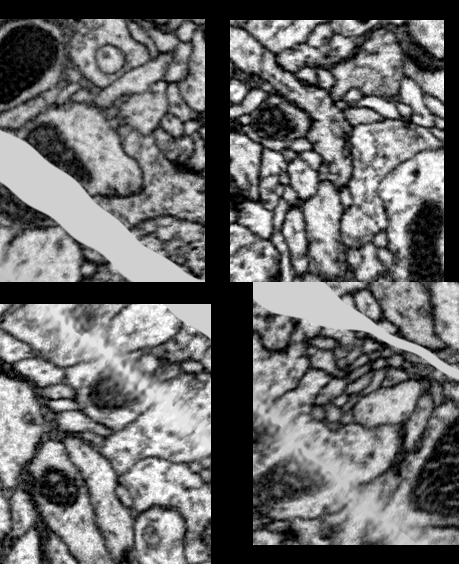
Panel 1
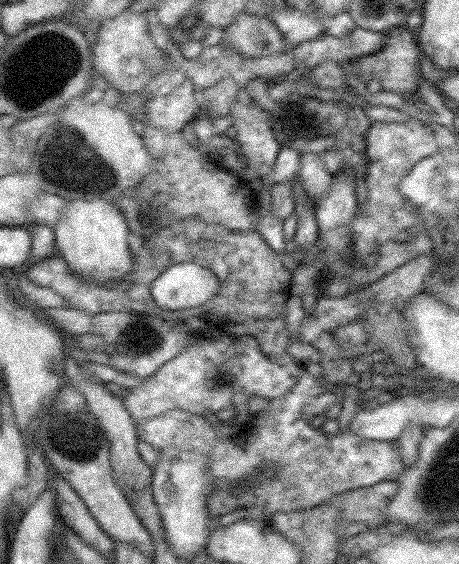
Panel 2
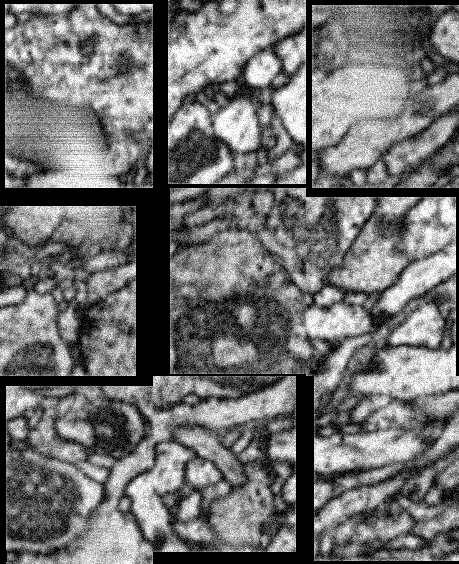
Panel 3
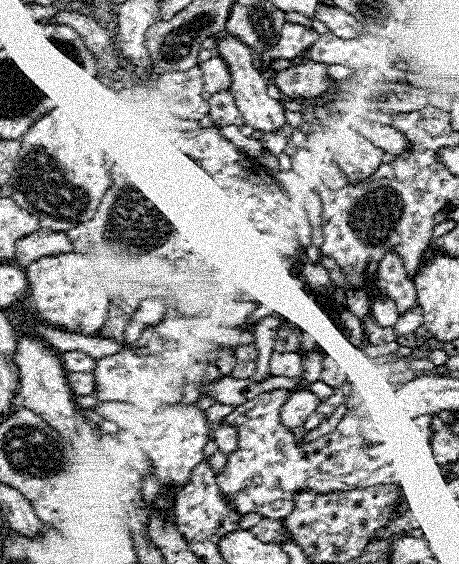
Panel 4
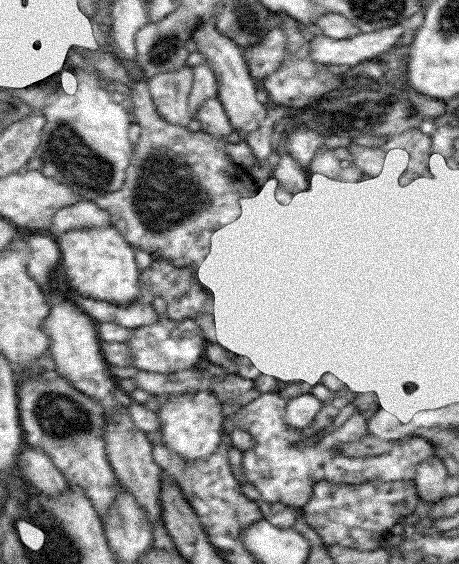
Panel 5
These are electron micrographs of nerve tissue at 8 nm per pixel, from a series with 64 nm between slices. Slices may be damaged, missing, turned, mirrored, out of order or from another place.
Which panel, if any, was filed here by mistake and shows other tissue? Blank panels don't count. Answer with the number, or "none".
3

